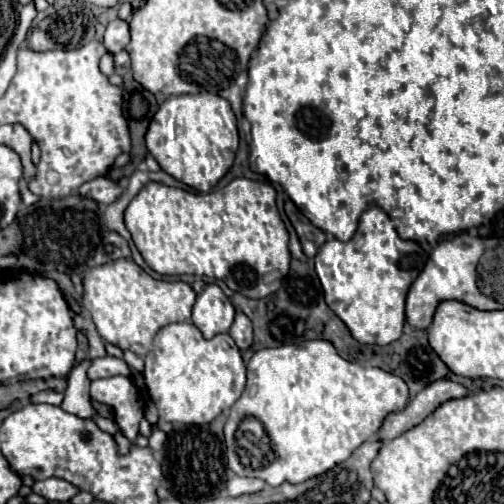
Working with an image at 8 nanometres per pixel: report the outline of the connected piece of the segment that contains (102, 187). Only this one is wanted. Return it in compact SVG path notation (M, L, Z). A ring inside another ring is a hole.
M97 176L85 182L83 186L79 186L79 194L85 198L93 198L95 202L101 202L101 204L111 204L119 198L121 186L119 182L109 180L107 176Z

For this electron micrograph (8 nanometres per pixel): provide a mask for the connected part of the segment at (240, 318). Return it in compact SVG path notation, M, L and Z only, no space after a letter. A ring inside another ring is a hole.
M237 314L233 326L229 328L231 338L235 340L235 344L239 346L239 350L247 350L253 344L253 326L251 320L245 314Z

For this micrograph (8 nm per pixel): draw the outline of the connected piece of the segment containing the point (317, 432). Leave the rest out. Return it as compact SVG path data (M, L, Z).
M329 340L257 350L247 364L247 386L225 424L227 466L245 476L245 466L235 456L235 430L243 418L253 416L263 422L277 458L251 476L263 478L269 486L303 482L345 462L355 448L379 432L389 414L401 412L407 400L409 390L399 376L343 360Z

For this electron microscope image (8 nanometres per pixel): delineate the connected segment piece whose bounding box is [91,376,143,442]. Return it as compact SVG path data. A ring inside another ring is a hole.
M113 376L97 380L97 390L91 390L91 398L103 402L115 410L115 422L125 438L131 442L139 434L139 422L143 418L143 404L137 386L127 376Z

